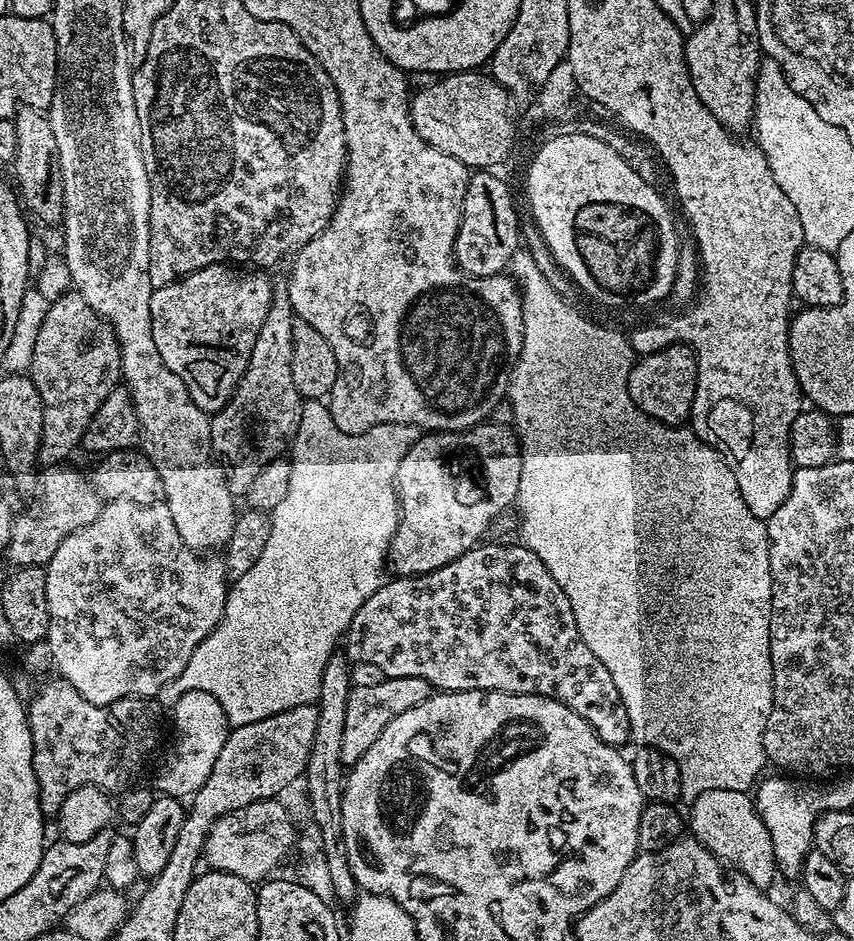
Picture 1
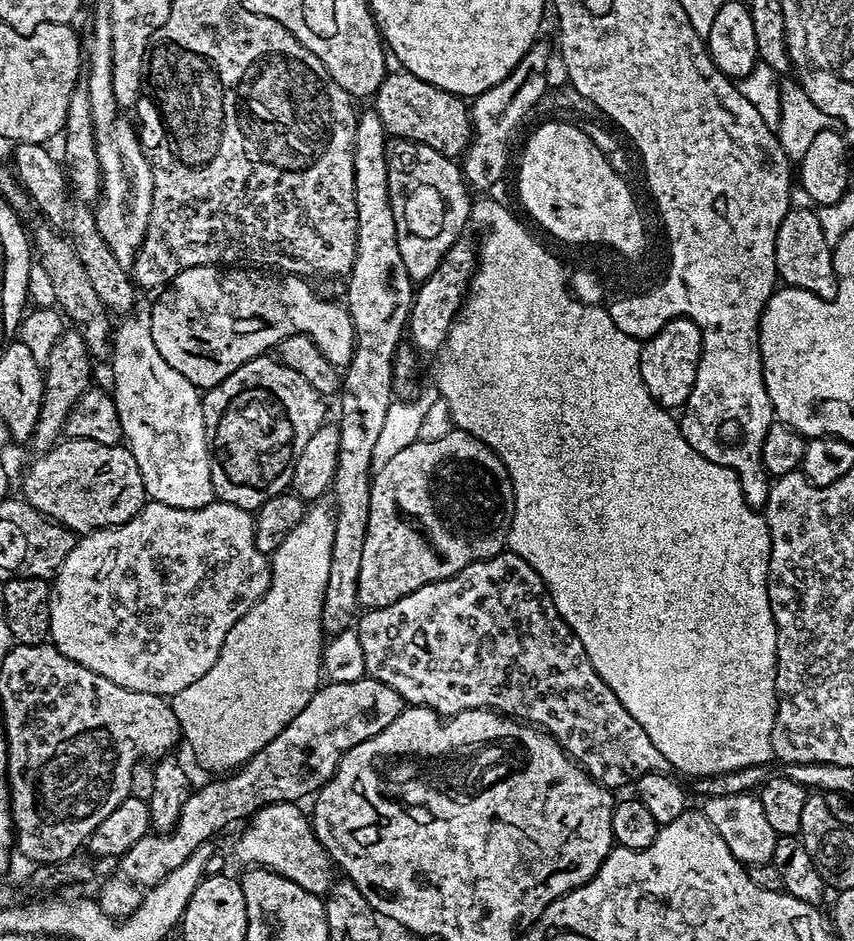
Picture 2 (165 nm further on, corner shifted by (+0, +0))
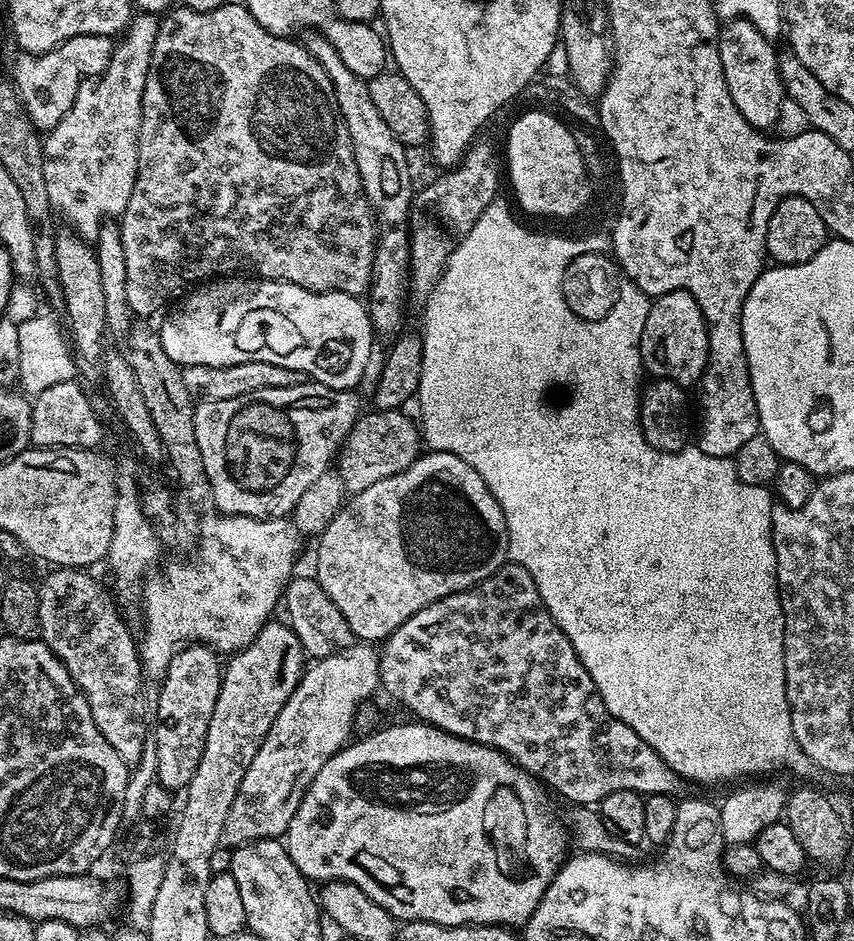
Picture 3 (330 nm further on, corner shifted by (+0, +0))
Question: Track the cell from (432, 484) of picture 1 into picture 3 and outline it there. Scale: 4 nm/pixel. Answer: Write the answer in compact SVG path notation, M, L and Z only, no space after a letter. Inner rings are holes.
M431 450L417 456L416 461L409 468L402 470L402 474L394 474L390 478L374 482L374 486L366 486L366 490L355 493L341 508L340 513L334 518L334 522L330 522L330 526L326 526L324 533L318 537L317 544L320 545L316 548L314 577L330 596L330 601L338 606L338 610L349 623L355 639L360 642L387 640L391 632L398 630L398 626L402 626L402 622L406 622L406 618L418 614L418 610L446 598L450 594L458 594L462 590L474 587L475 584L481 584L486 578L493 576L499 568L504 567L508 560L506 518L502 514L502 506L498 506L498 502L494 498L494 494L490 494L486 482L482 482L482 474L478 474L478 470L474 470L474 466L470 466L470 462L462 462L462 458L458 458L458 454Z

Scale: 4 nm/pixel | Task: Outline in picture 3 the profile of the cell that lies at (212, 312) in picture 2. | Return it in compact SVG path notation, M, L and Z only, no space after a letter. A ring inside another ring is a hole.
M216 278L193 287L192 292L158 328L162 350L175 364L234 366L238 362L274 362L298 370L315 383L331 388L355 389L372 356L374 329L363 299L341 292L311 292L286 280Z

